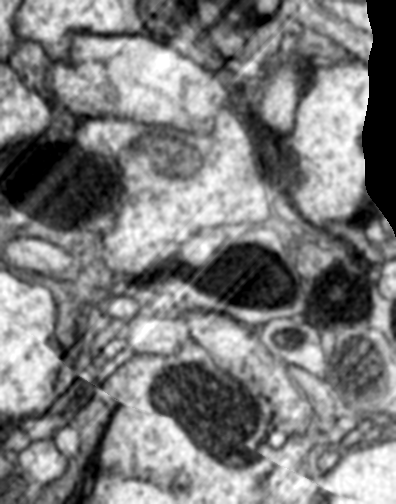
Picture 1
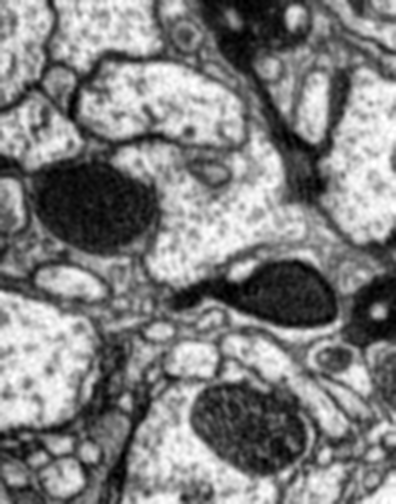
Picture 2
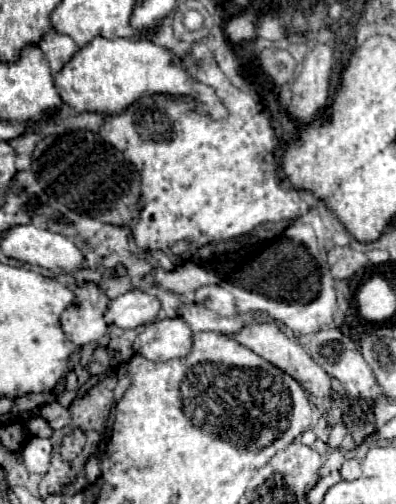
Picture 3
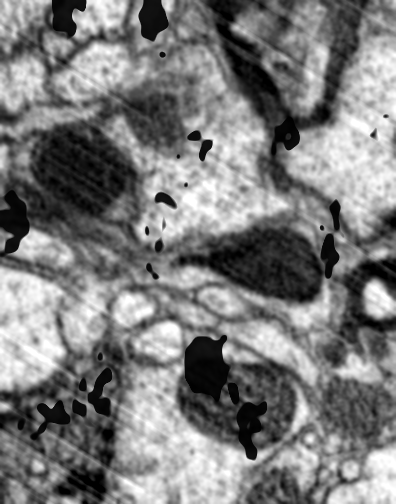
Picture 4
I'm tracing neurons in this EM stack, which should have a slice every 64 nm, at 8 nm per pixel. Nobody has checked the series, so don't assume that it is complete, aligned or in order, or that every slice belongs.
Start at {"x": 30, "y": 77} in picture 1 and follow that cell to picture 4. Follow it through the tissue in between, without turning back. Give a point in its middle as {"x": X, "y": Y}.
{"x": 57, "y": 48}

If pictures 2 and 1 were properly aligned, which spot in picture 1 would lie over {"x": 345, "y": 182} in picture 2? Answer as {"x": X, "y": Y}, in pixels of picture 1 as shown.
{"x": 308, "y": 163}

